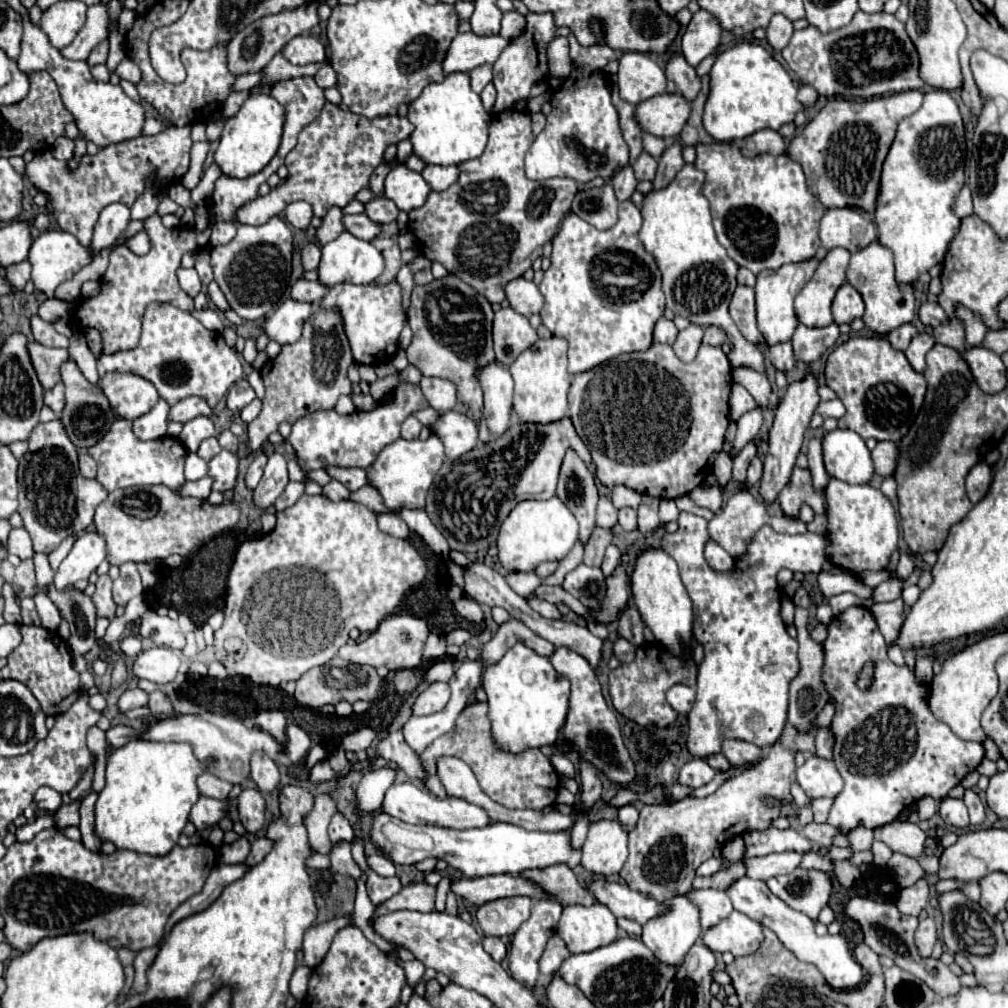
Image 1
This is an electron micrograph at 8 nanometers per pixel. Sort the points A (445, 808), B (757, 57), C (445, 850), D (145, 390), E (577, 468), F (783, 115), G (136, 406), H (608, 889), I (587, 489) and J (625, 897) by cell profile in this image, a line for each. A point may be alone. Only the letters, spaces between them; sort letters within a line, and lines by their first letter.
A
B F
C
D G
E I
H J

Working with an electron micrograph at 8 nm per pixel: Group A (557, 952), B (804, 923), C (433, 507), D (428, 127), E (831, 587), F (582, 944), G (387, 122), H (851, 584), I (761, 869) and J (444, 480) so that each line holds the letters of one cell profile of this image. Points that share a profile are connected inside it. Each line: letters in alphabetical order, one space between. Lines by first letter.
A
B
C J
D
E H
F
G
I

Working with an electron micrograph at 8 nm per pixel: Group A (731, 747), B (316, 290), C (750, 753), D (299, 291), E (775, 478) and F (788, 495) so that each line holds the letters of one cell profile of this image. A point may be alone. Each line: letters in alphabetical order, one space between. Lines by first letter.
A C
B D
E
F

